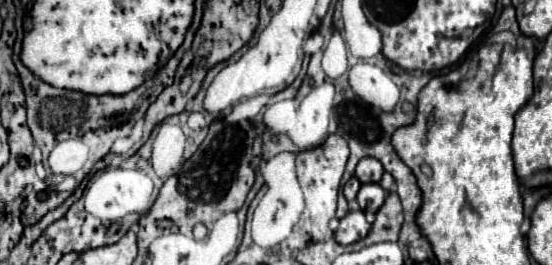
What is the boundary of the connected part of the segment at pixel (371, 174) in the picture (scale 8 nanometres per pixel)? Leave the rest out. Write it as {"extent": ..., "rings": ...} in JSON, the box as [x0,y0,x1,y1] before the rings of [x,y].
{"extent":[356,157,384,183],"rings":[[[364,157],[356,165],[356,177],[360,179],[360,183],[378,183],[380,177],[382,177],[382,173],[384,173],[384,167],[374,157]]]}

